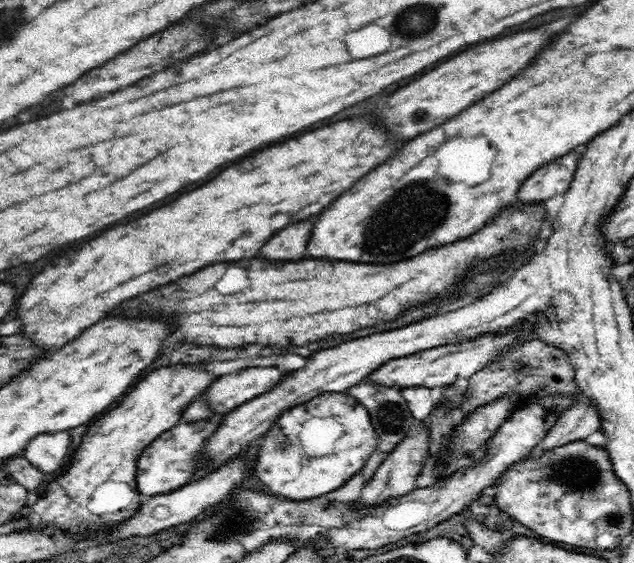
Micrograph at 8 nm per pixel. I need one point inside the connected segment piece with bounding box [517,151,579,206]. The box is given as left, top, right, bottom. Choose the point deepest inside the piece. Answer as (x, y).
(554, 178)

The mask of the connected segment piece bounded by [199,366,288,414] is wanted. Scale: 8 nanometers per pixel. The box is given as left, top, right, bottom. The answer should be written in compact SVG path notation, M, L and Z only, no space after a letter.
M266 366L266 368L245 368L237 372L217 377L200 394L199 399L208 402L212 414L228 413L252 398L272 390L288 372Z

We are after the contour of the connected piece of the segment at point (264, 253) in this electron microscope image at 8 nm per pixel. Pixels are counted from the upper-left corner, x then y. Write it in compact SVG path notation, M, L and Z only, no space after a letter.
M304 220L298 224L292 224L274 238L266 242L266 246L260 250L262 258L270 260L300 260L306 256L306 244L312 236L312 220Z

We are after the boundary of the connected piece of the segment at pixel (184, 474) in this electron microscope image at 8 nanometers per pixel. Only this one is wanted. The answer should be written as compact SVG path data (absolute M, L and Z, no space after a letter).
M210 419L197 420L194 422L180 421L170 430L166 430L149 444L136 466L136 484L140 494L144 496L154 496L157 493L169 493L188 484L194 470L198 470L200 463L200 452L206 444L206 440L216 432L219 424Z

